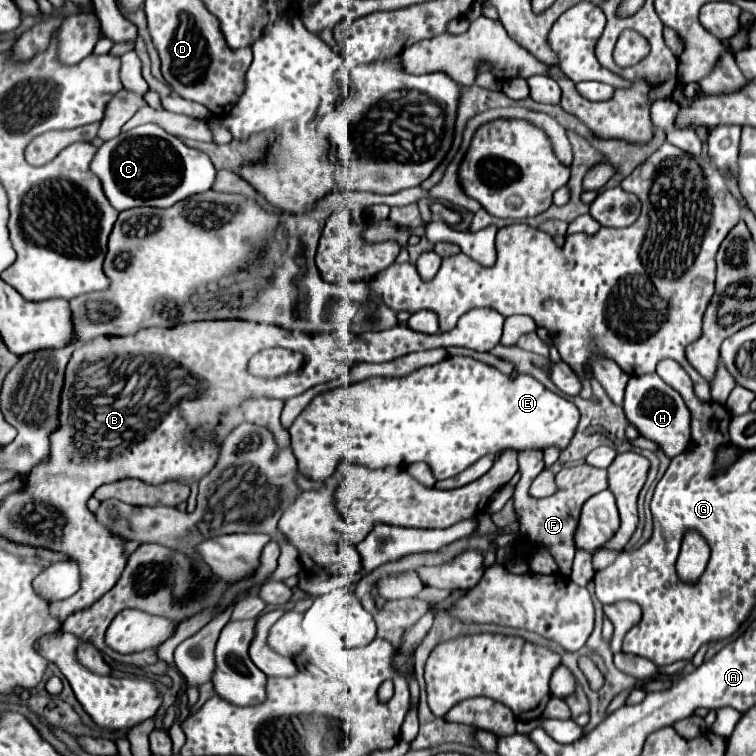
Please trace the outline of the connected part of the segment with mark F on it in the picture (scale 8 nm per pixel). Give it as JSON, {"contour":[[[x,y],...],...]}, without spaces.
{"contour":[[[581,464],[581,466],[575,466],[575,468],[563,468],[557,474],[555,480],[557,480],[559,490],[553,496],[549,496],[549,498],[533,498],[533,496],[529,496],[529,508],[515,508],[515,510],[517,510],[517,516],[519,516],[521,532],[527,538],[531,538],[535,544],[539,542],[539,546],[547,548],[551,552],[551,556],[555,558],[555,562],[559,564],[561,574],[569,576],[571,574],[573,554],[575,554],[573,536],[577,532],[581,506],[593,494],[597,494],[601,490],[607,490],[609,480],[607,480],[607,470],[595,468],[595,466],[589,466],[589,464]]]}

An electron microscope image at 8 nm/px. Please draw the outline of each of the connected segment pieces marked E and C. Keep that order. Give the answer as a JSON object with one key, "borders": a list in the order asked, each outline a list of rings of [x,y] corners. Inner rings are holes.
{"borders":[[[[449,356],[445,362],[413,370],[413,374],[407,374],[405,378],[377,376],[323,392],[297,416],[289,434],[299,470],[309,480],[327,480],[343,460],[369,470],[387,466],[405,468],[415,462],[425,462],[437,480],[445,480],[457,476],[487,454],[501,454],[505,450],[543,452],[551,446],[565,450],[577,432],[579,416],[581,414],[573,402],[547,390],[529,374],[517,374],[511,378],[471,356]]],[[[157,124],[137,126],[107,140],[95,154],[91,170],[99,176],[107,200],[119,212],[135,206],[169,208],[193,194],[211,190],[217,176],[205,152],[185,146],[177,136],[165,132]]]]}

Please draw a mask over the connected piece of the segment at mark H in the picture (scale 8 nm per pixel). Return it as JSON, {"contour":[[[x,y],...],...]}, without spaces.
{"contour":[[[657,374],[629,378],[623,410],[627,420],[637,426],[641,436],[655,440],[669,458],[681,454],[691,440],[691,410],[685,406],[685,400],[677,394],[677,390],[667,386],[667,382],[663,382]]]}

